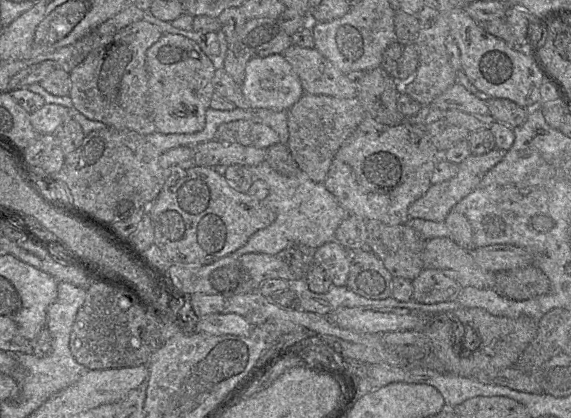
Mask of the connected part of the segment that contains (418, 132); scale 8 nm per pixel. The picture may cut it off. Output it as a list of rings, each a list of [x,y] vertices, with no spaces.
[[[365,116],[335,155],[324,185],[348,215],[358,215],[365,220],[377,220],[387,225],[406,224],[410,219],[409,206],[432,185],[431,174],[439,158],[440,153],[431,142],[424,126],[406,121],[397,126],[389,126]]]

